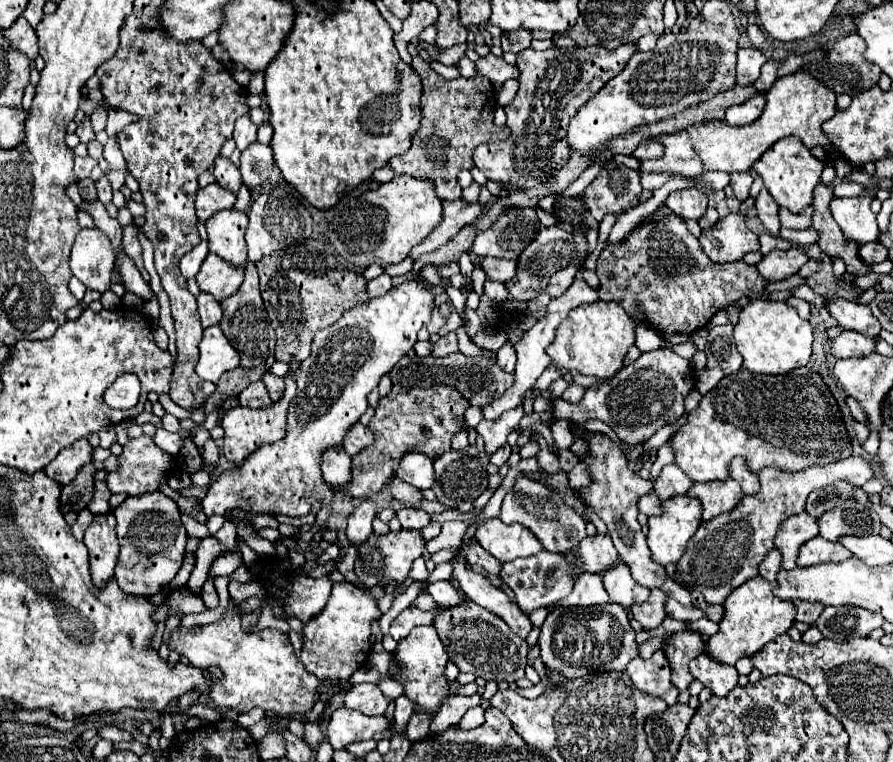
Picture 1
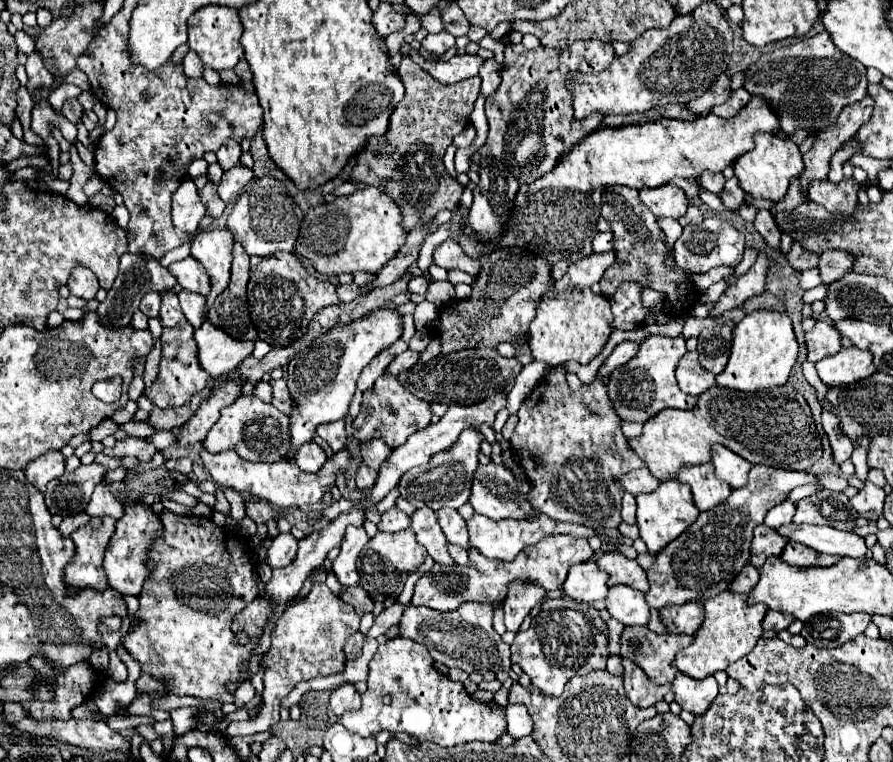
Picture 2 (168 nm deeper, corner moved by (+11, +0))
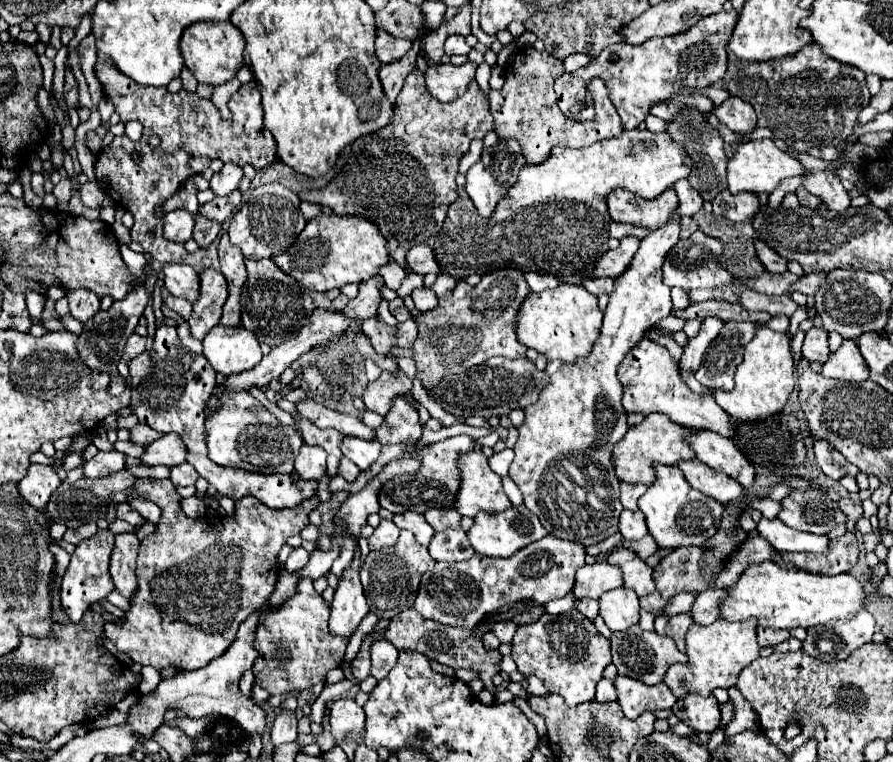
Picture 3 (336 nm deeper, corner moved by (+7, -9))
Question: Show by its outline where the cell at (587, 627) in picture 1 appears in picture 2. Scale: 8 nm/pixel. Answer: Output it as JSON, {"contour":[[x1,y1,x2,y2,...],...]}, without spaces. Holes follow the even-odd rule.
{"contour":[[567,598,545,600,541,612,531,620,527,632,517,632,511,644,511,660,523,668,531,684,545,696,561,696,563,686,573,676,589,674,591,670,605,670,609,658,609,630,599,610,589,604,577,604]]}

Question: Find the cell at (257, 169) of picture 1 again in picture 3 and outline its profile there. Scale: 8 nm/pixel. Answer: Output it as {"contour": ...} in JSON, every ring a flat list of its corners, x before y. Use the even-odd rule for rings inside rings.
{"contour":[[235,191,229,197,215,197,213,201,199,205,197,215,205,217,205,219,213,219,217,223,223,223,239,207,239,203,241,203,241,193]]}

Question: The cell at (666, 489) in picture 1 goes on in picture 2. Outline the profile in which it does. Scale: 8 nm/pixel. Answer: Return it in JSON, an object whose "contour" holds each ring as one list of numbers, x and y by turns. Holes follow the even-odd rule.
{"contour":[[641,468,641,470,637,470,637,472,629,472,629,476,623,476,621,482,623,482,625,490,631,492,633,496,653,492,653,488,657,488,657,484,661,484,661,480,657,480,657,478,649,472,649,468]]}

